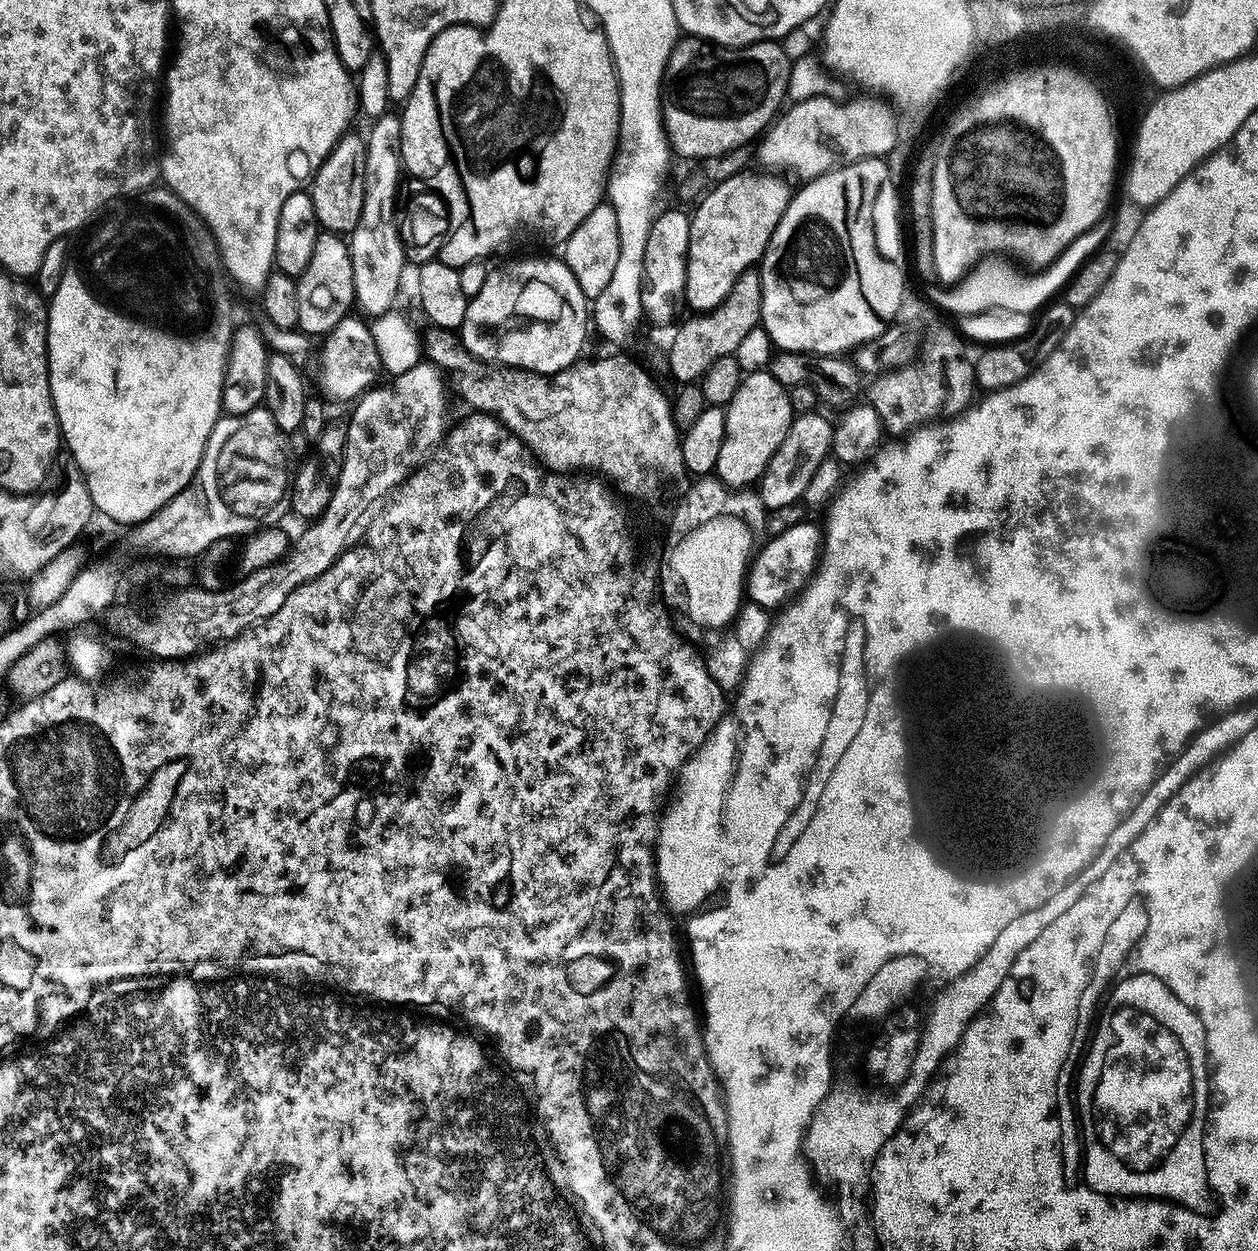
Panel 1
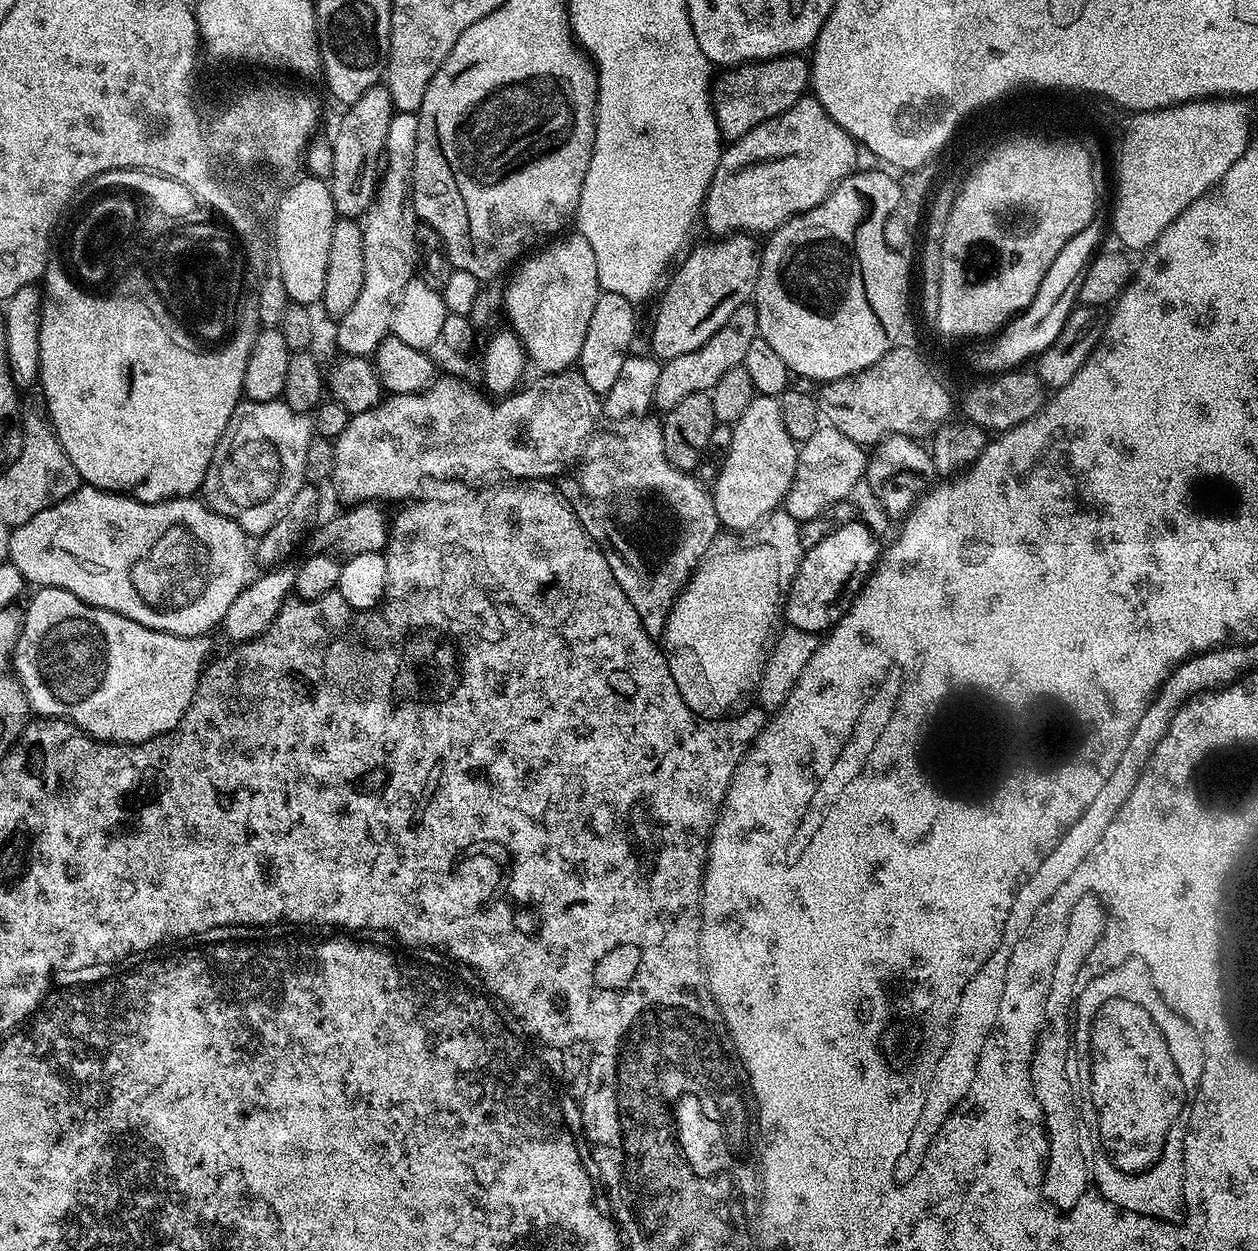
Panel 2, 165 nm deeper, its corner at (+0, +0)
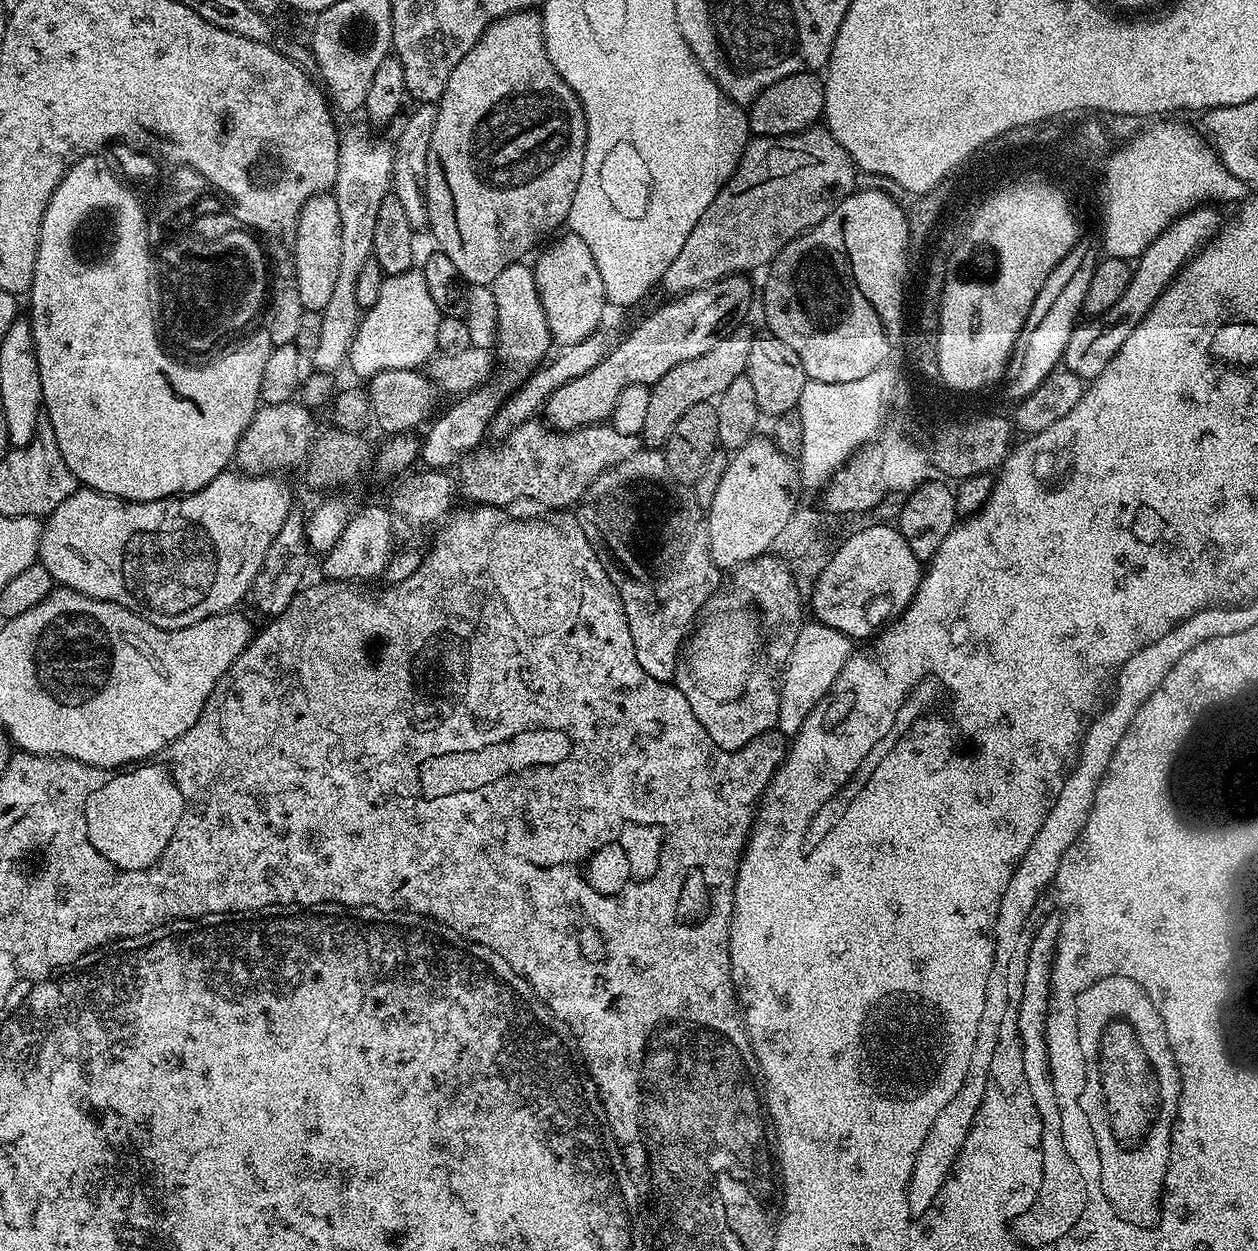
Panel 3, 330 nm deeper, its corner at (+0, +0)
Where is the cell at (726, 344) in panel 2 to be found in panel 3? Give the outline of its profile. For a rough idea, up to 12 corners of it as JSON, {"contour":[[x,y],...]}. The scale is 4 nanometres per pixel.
{"contour":[[733,327],[647,389],[642,440],[667,442],[690,406],[747,373],[754,336]]}

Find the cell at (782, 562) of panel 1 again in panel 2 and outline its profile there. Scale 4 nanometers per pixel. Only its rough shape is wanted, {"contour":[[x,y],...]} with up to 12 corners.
{"contour":[[859,519],[801,555],[782,604],[803,632],[827,633],[848,579],[882,551]]}

